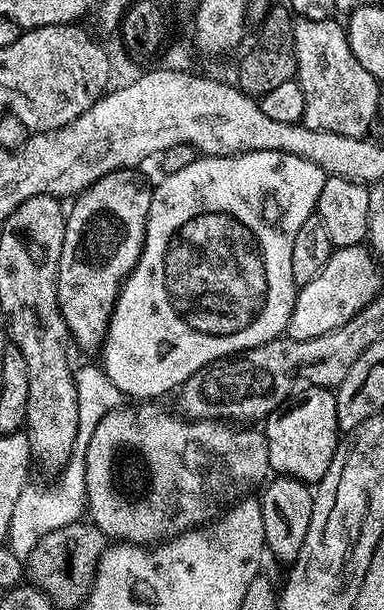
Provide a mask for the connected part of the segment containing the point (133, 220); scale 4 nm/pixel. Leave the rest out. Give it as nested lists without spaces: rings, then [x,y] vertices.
[[[133,168],[113,170],[82,190],[72,199],[73,207],[68,207],[63,232],[63,252],[59,252],[57,303],[69,329],[72,345],[76,349],[78,346],[81,350],[100,351],[105,328],[113,314],[113,306],[117,303],[121,285],[133,271],[141,255],[153,192],[150,183],[145,183],[137,173]]]

